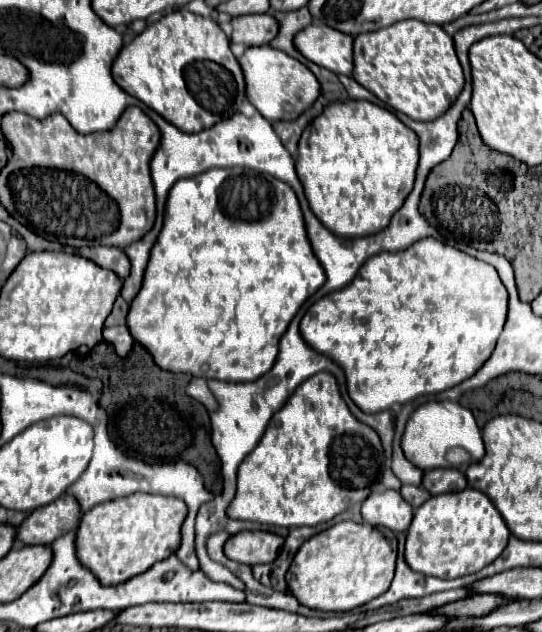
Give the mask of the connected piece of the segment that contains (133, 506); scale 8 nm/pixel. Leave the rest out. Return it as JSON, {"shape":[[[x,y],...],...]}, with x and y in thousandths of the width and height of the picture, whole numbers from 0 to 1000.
{"shape":[[[242,782],[157,810],[142,839],[146,889],[190,924],[223,924],[264,908],[286,889],[308,886],[330,867],[334,832],[345,820],[345,797],[323,785]]]}

